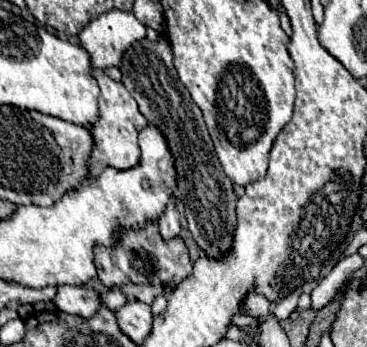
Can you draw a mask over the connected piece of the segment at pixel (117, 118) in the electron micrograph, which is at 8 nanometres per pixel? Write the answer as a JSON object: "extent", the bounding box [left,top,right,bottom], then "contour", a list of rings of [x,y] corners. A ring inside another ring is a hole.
{"extent":[89,70,147,178],"contour":[[[95,70],[93,74],[95,74],[97,84],[101,88],[101,96],[99,96],[101,116],[95,122],[95,126],[91,128],[91,134],[95,138],[95,148],[93,148],[93,154],[91,154],[89,178],[99,176],[103,172],[103,168],[107,168],[107,166],[115,166],[115,168],[121,168],[121,170],[137,166],[139,158],[141,158],[141,150],[139,150],[139,144],[137,144],[137,134],[147,124],[147,120],[139,112],[137,102],[131,98],[131,94],[127,92],[127,88],[121,82],[115,82],[109,76],[105,76],[103,70]]]}

